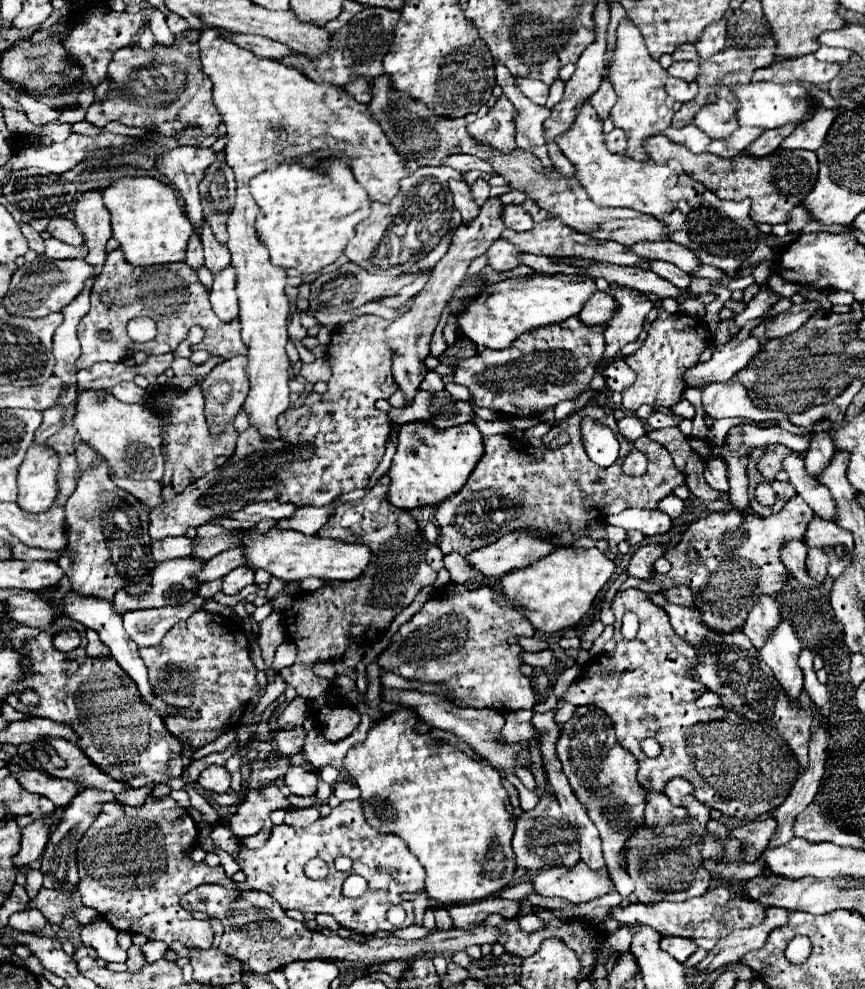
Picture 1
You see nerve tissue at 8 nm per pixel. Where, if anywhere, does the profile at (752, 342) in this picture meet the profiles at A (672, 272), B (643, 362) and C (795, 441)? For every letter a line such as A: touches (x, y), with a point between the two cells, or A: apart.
A: apart
B: touches (687, 370)
C: apart

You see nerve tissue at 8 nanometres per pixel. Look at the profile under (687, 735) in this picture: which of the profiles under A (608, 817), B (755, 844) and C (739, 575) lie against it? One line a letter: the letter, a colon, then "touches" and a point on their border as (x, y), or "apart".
A: touches (617, 742)
B: touches (758, 817)
C: touches (634, 587)

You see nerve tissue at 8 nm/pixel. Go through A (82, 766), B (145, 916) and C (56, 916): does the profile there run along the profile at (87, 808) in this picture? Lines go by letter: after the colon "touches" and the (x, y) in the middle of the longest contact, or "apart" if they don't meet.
A: touches (100, 788)
B: touches (84, 835)
C: touches (59, 887)

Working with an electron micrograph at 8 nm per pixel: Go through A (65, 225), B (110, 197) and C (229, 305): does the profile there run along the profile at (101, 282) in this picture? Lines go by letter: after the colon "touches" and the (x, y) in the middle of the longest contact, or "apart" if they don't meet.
A: apart
B: touches (146, 265)
C: touches (216, 313)

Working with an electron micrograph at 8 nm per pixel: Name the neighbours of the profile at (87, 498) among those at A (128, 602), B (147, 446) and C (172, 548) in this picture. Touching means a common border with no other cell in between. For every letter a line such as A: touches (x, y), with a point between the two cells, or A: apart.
A: touches (124, 592)
B: touches (107, 465)
C: touches (151, 552)

